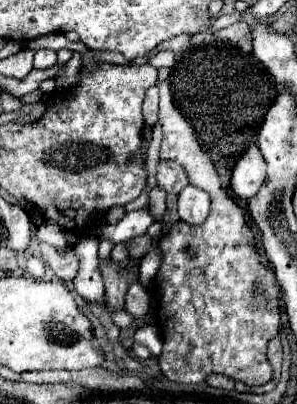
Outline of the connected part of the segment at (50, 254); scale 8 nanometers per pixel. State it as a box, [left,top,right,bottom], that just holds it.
[41,234,79,280]

